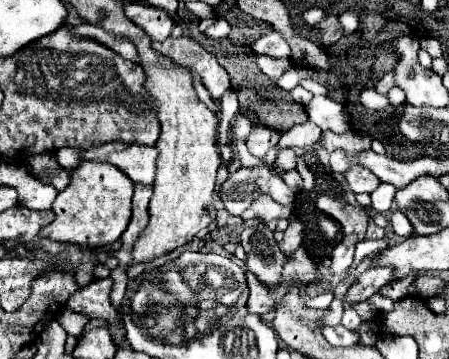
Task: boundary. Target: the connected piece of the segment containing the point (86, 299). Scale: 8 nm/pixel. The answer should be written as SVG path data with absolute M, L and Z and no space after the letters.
M112 278L94 280L90 286L74 292L66 306L88 320L104 320L108 326L112 326L120 320L120 310L110 302L112 284Z

